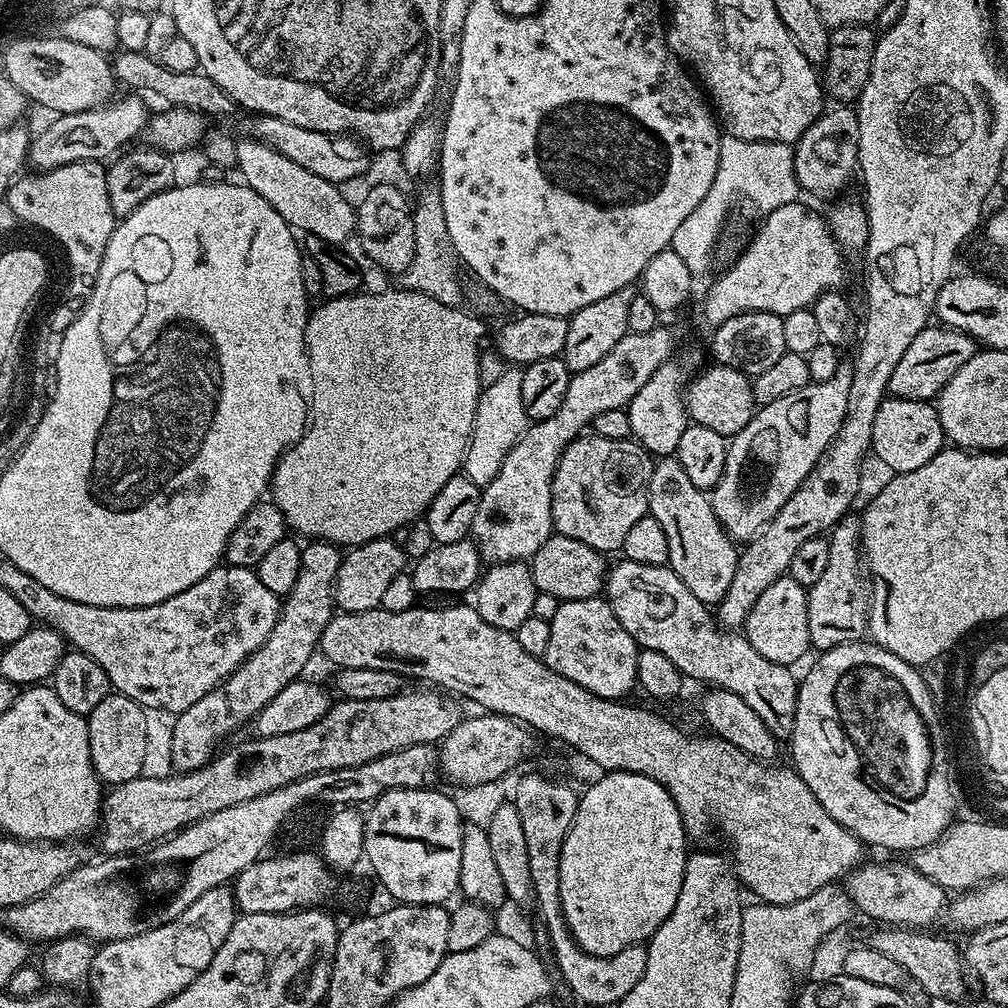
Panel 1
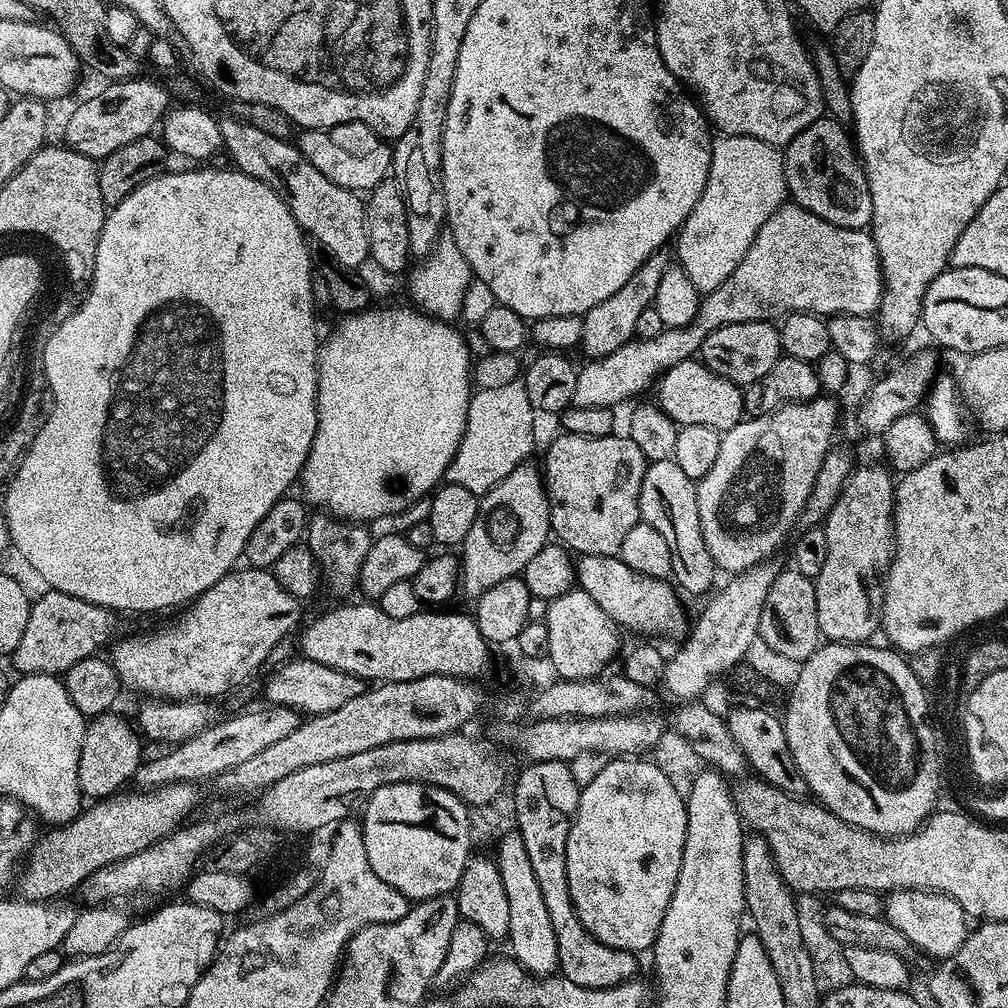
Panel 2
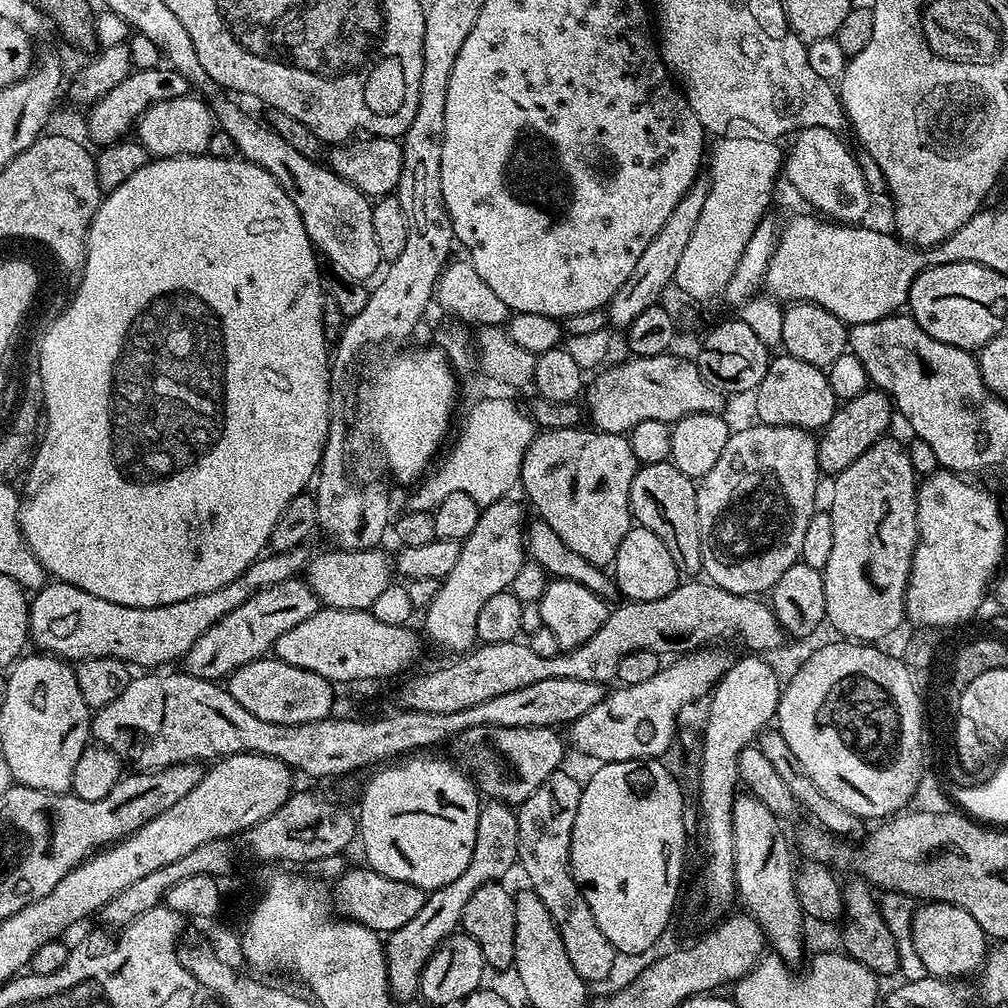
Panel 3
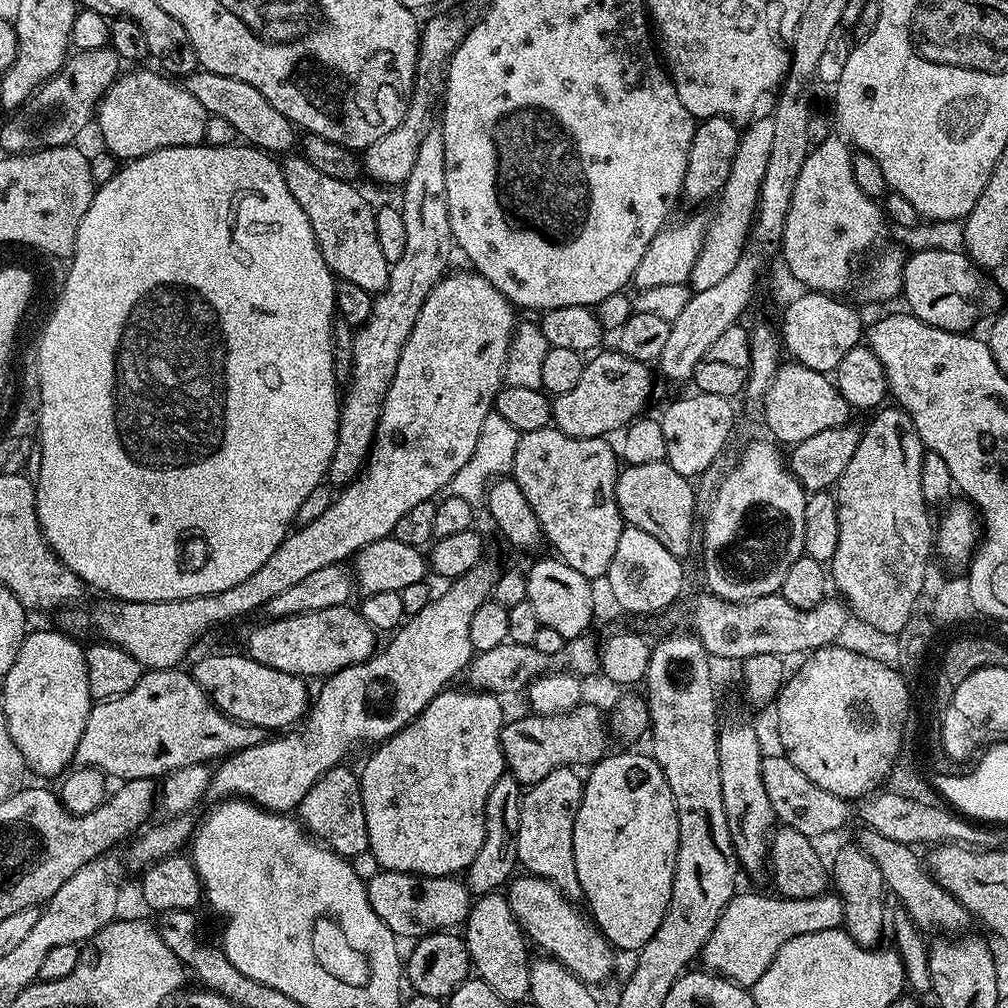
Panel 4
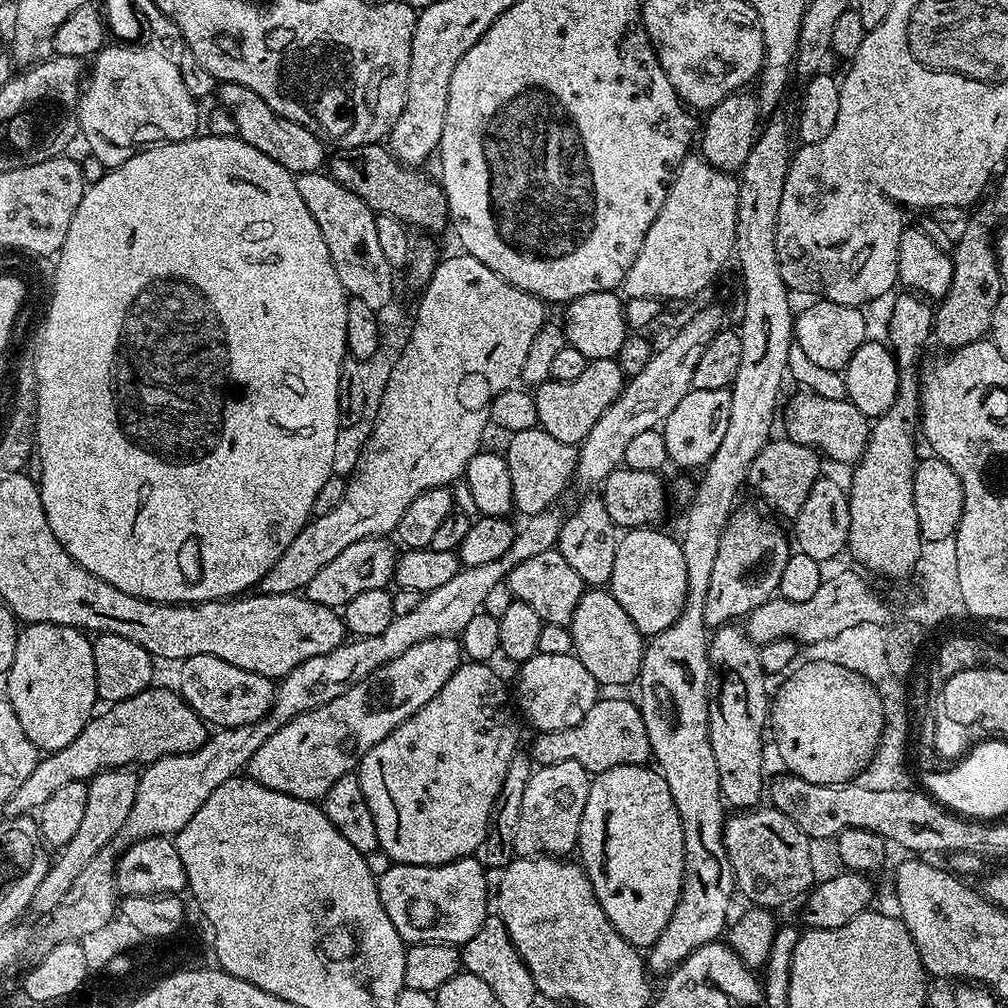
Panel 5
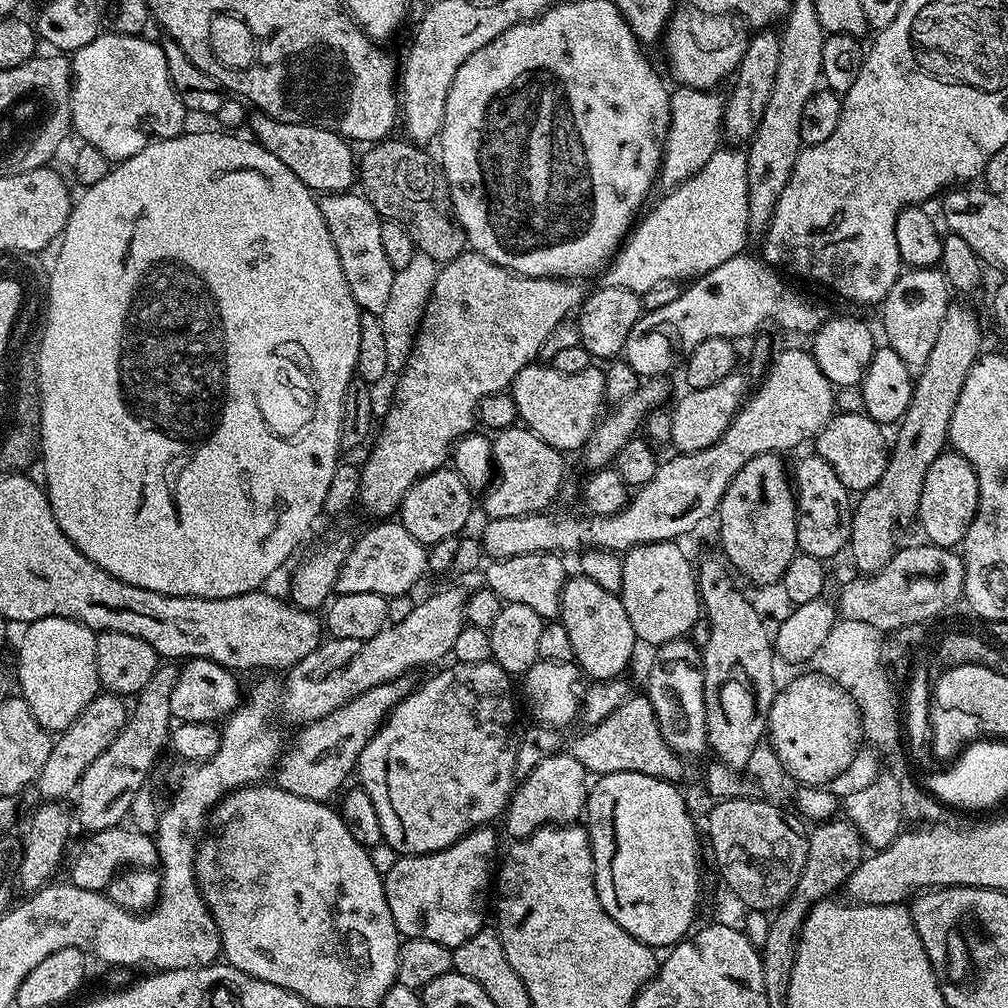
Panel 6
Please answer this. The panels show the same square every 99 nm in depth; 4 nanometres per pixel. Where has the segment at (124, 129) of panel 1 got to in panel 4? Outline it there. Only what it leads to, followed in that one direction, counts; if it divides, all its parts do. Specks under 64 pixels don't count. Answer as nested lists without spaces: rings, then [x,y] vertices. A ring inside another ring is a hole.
[[[200,68],[185,77],[184,87],[198,102],[202,102],[203,108],[210,116],[218,116],[234,126],[241,135],[239,137],[249,145],[269,154],[277,154],[276,152],[288,154],[295,149],[298,142],[295,125],[285,115],[278,113],[274,106],[270,106],[270,102],[267,102],[266,98],[250,83]]]

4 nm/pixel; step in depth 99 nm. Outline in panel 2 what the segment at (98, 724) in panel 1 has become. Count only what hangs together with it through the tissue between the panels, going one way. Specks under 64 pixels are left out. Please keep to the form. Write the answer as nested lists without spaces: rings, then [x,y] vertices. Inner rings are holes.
[[[109,710],[101,716],[91,717],[82,738],[82,750],[78,758],[78,784],[81,793],[92,802],[117,795],[127,785],[124,783],[135,777],[142,763],[141,737],[137,729],[133,725],[132,729],[122,717],[115,716],[114,713],[115,711]]]

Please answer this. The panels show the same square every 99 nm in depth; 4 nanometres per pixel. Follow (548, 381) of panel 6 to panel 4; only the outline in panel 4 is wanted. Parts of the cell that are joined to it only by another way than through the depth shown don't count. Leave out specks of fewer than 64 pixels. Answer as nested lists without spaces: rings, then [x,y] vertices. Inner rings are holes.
[[[619,350],[602,351],[597,351],[592,356],[593,360],[589,359],[585,363],[582,379],[574,386],[574,390],[566,390],[566,394],[551,401],[551,423],[574,438],[594,438],[609,434],[615,428],[623,429],[643,413],[640,411],[647,406],[652,396],[653,369],[649,365],[623,356]]]

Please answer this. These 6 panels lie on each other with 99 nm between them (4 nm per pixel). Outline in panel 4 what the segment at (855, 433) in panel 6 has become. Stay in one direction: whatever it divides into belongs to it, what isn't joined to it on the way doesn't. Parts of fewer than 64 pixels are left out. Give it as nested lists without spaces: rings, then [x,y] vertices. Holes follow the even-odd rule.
[[[795,362],[781,363],[774,374],[774,382],[770,382],[770,390],[764,392],[762,403],[767,435],[784,446],[806,442],[813,434],[837,428],[850,420],[848,403],[837,390],[833,377]]]

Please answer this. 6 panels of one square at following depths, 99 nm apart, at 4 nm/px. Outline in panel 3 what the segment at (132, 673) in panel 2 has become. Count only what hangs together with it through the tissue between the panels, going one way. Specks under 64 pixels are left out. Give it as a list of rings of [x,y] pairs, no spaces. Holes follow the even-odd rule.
[[[302,578],[278,582],[278,586],[266,586],[266,590],[258,590],[258,594],[246,598],[238,610],[230,610],[226,618],[214,622],[214,626],[210,626],[210,630],[206,630],[194,646],[190,646],[182,658],[183,667],[190,676],[223,681],[242,666],[265,659],[286,630],[294,630],[298,622],[306,622],[306,618],[310,618],[310,614],[317,612],[321,606],[314,590],[310,590]]]

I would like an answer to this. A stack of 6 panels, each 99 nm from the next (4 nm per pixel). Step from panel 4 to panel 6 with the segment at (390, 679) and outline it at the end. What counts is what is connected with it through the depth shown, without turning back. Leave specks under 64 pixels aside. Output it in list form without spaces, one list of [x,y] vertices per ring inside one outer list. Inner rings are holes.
[[[408,678],[390,680],[358,694],[338,710],[326,714],[326,718],[318,718],[313,724],[303,725],[297,731],[300,733],[292,748],[290,744],[283,749],[274,772],[276,787],[290,794],[298,794],[298,798],[331,801],[331,796],[335,797],[349,783],[348,775],[357,771],[360,755],[362,750],[366,750],[370,738],[374,738],[389,712],[404,701],[413,687],[413,681],[408,681]]]

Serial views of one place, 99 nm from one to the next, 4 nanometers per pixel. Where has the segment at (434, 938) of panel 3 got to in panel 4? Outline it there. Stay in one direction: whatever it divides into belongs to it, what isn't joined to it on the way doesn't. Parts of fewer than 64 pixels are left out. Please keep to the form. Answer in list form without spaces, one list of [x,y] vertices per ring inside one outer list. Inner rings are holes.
[[[510,774],[500,776],[498,782],[490,786],[490,798],[486,798],[482,850],[478,850],[478,858],[474,858],[474,862],[470,862],[466,870],[469,892],[473,894],[495,892],[503,889],[513,879],[518,868],[516,839],[518,838],[521,799],[522,785]]]

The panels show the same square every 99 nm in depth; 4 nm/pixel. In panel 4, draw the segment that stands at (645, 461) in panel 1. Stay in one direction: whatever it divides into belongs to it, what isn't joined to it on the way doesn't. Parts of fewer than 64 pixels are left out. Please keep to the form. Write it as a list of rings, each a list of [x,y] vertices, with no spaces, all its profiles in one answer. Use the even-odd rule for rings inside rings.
[[[555,426],[530,430],[521,435],[510,473],[511,479],[518,482],[522,494],[526,494],[526,502],[530,502],[540,523],[543,539],[547,543],[549,540],[556,551],[553,553],[564,560],[566,566],[578,570],[578,574],[593,582],[599,581],[599,576],[600,579],[607,577],[614,549],[618,547],[618,538],[622,538],[622,530],[626,527],[616,501],[616,480],[620,477],[622,464],[617,449],[613,445],[611,448],[606,441],[604,436],[574,438]]]

